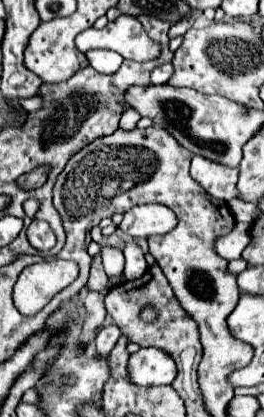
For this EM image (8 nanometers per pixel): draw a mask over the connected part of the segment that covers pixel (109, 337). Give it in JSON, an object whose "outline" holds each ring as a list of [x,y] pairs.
{"outline":[[[109,325],[109,327],[103,327],[99,333],[97,333],[97,339],[95,339],[95,357],[103,357],[103,355],[109,355],[111,349],[115,347],[117,339],[119,339],[121,331],[117,325]]]}

